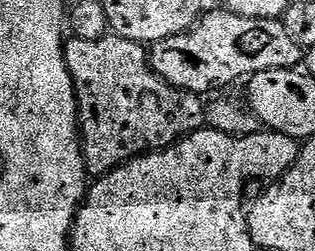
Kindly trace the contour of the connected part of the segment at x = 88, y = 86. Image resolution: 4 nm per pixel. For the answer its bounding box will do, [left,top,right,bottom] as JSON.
[67,33,204,161]

